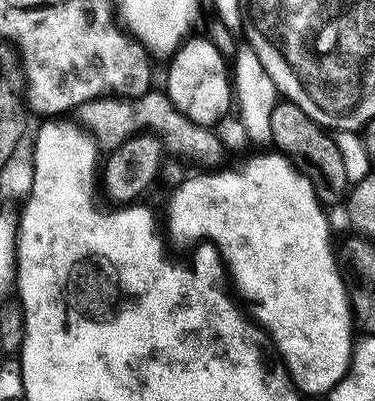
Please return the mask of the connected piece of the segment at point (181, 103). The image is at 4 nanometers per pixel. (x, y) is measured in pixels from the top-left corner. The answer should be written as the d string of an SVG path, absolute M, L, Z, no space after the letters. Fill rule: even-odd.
M191 36L174 51L169 59L170 66L165 67L166 84L164 93L172 100L172 104L188 120L192 120L201 126L211 127L217 120L218 114L231 113L232 110L232 75L228 69L228 58L217 50L216 45L206 36Z

